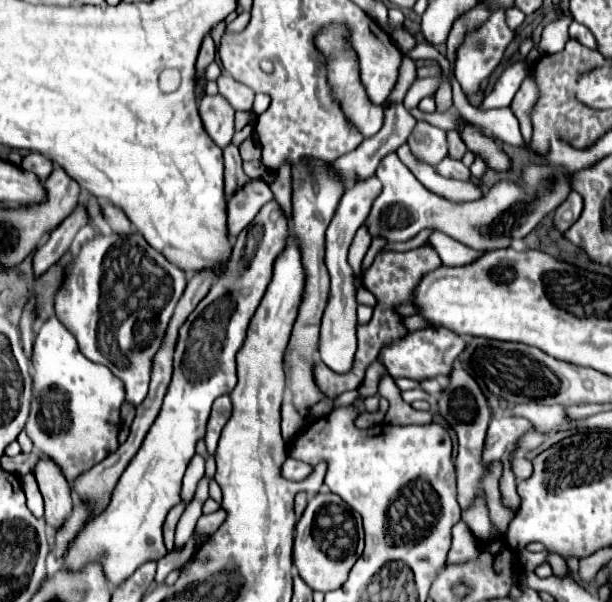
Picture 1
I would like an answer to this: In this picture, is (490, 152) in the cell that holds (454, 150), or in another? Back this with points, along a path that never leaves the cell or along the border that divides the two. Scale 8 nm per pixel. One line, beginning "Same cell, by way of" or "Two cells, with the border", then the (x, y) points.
Two cells, with the border (460, 131), (461, 138), (463, 139), (463, 142), (467, 145), (468, 149)

